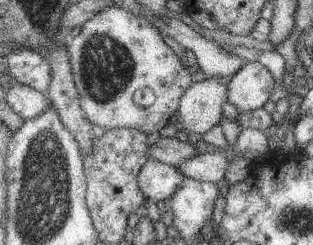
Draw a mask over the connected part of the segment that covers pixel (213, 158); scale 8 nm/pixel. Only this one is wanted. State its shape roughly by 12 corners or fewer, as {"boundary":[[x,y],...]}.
{"boundary":[[226,150],[194,155],[176,169],[184,178],[218,184],[235,156]]}

